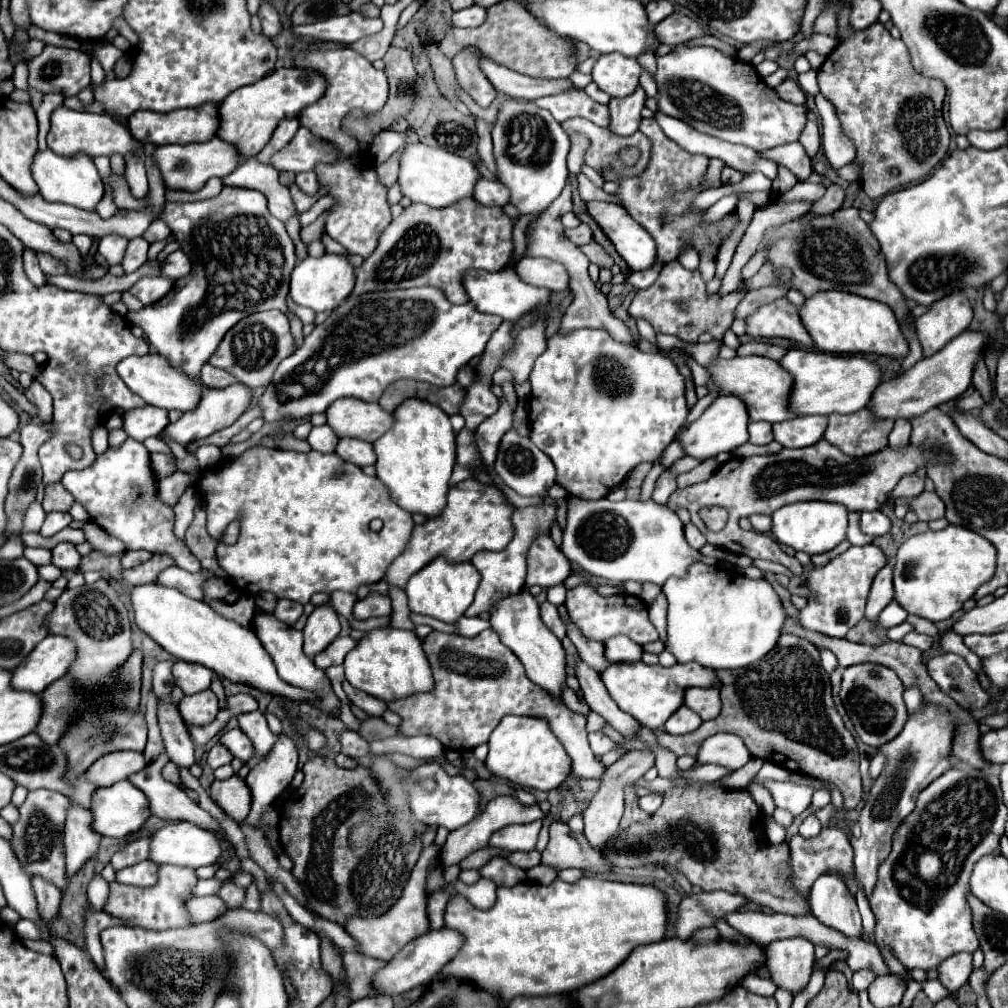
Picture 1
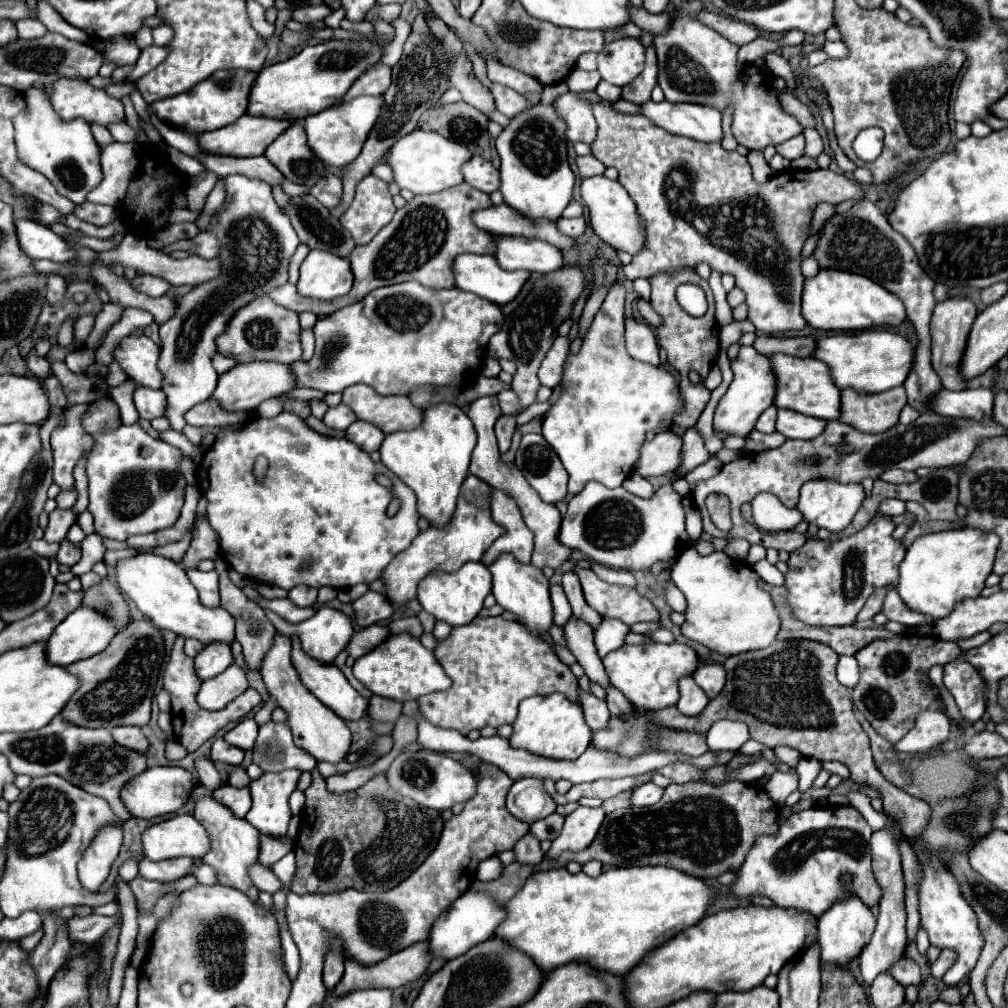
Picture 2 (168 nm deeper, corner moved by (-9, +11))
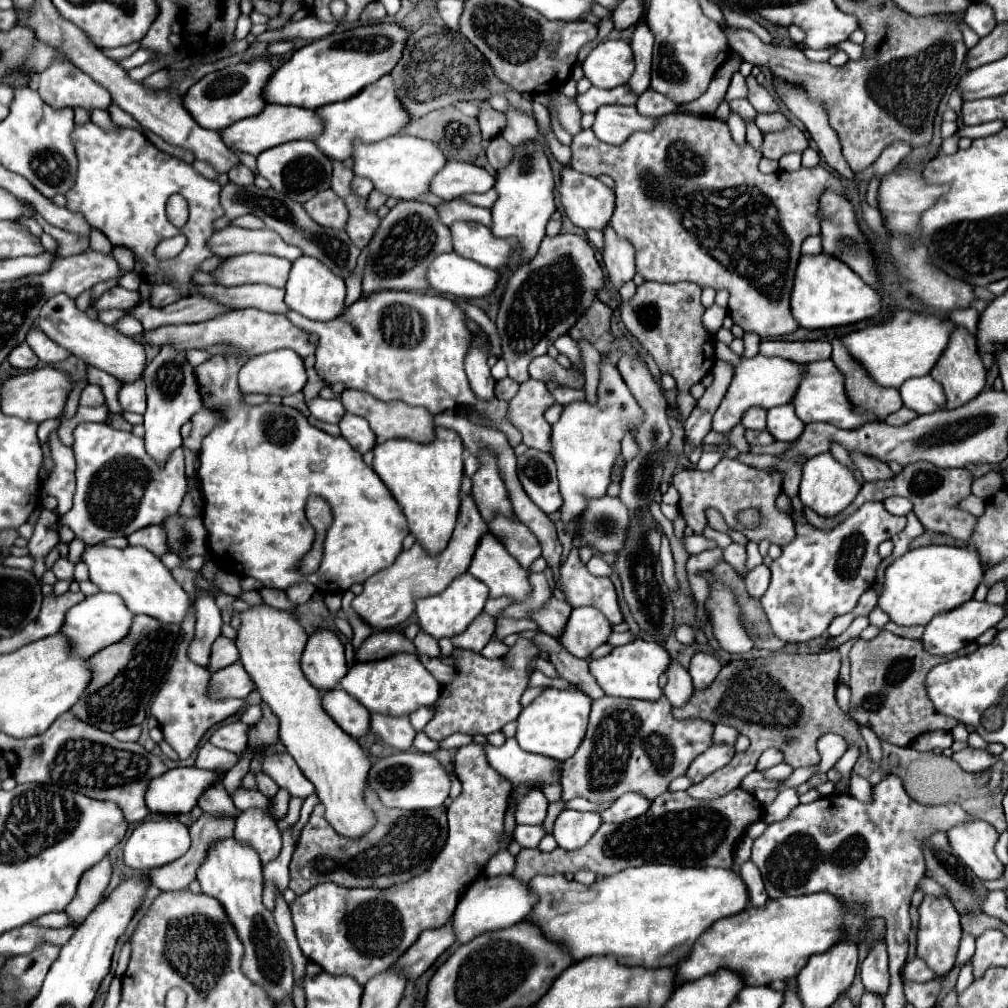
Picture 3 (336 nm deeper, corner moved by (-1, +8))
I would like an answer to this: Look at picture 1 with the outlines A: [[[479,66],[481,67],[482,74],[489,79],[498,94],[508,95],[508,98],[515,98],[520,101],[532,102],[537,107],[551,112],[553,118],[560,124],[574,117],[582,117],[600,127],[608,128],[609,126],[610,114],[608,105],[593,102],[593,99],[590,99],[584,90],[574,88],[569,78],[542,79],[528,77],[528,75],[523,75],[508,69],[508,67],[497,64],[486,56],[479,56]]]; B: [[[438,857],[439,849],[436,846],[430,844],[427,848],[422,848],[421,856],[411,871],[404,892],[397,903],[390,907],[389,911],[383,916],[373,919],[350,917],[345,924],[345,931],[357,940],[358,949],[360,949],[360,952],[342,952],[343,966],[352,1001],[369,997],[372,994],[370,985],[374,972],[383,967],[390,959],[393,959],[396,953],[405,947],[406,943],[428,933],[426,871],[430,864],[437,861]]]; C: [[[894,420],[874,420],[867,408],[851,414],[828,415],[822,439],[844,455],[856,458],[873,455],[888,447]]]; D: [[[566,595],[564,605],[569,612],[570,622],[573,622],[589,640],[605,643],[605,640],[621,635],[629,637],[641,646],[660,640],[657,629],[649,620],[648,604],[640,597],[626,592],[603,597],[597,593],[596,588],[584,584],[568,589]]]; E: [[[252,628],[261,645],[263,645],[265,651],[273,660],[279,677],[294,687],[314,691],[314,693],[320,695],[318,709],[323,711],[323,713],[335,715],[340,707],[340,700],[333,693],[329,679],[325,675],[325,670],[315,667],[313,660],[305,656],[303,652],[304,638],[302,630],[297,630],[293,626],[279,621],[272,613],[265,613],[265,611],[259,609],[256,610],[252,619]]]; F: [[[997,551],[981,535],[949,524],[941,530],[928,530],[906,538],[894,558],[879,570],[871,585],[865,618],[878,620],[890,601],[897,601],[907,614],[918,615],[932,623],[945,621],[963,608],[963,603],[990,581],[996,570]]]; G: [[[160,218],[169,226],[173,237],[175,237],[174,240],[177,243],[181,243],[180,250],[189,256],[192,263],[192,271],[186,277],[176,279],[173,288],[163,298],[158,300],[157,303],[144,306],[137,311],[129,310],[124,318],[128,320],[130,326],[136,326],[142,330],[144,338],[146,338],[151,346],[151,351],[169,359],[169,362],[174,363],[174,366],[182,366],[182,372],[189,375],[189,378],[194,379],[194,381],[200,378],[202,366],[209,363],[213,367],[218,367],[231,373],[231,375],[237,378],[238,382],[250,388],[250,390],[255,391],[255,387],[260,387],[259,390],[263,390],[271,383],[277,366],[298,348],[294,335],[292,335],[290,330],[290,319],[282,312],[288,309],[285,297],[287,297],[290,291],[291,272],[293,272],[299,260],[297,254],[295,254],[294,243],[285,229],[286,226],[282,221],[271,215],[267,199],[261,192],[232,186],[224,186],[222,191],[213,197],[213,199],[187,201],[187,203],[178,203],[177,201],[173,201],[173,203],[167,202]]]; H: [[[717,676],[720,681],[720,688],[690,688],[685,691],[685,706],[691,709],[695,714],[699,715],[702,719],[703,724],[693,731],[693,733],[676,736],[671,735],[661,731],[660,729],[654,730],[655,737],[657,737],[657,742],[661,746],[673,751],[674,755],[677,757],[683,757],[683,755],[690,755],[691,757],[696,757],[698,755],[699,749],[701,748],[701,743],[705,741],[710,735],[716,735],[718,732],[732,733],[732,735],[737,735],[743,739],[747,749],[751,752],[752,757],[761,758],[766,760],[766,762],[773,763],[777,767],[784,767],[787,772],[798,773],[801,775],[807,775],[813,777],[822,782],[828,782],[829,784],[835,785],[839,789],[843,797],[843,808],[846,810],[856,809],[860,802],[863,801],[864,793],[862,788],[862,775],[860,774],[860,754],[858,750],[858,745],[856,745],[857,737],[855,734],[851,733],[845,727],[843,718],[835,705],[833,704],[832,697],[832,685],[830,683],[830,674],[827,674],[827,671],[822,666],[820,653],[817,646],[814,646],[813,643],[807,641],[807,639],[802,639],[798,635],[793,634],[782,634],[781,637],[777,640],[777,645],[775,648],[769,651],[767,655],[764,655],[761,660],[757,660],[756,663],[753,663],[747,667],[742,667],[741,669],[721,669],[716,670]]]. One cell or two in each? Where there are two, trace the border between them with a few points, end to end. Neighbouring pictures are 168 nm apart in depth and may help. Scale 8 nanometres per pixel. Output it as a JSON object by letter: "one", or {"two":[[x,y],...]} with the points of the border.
{"A":{"two":[[574,89],[535,98],[531,101]]},"B":{"two":[[360,952],[373,956],[386,961]]},"C":"one","D":"one","E":"one","F":{"two":[[894,558],[891,581],[893,587],[892,597],[894,599]]},"G":{"two":[[281,312],[278,309],[262,310],[241,318],[224,333],[208,362]]},"H":{"two":[[720,688],[719,700],[721,708],[718,715],[703,722]]}}

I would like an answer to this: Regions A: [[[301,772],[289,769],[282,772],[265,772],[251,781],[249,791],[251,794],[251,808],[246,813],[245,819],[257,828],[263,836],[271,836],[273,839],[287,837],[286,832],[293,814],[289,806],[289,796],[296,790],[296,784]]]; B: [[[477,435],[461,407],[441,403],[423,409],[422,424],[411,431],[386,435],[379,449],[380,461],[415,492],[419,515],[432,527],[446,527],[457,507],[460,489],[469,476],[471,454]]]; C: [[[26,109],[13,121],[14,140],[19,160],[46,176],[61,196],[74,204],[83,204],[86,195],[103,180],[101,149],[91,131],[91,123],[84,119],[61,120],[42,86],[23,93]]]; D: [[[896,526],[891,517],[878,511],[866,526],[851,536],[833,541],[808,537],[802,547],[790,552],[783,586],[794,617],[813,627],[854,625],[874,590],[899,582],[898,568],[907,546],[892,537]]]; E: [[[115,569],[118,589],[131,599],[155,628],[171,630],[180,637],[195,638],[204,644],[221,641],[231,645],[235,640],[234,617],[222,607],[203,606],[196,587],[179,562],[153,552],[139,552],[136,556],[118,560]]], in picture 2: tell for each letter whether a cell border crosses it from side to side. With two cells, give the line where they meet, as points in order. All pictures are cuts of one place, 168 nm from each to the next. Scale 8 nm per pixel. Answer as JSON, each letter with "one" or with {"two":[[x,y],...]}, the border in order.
{"A":"one","B":"one","C":"one","D":"one","E":"one"}

